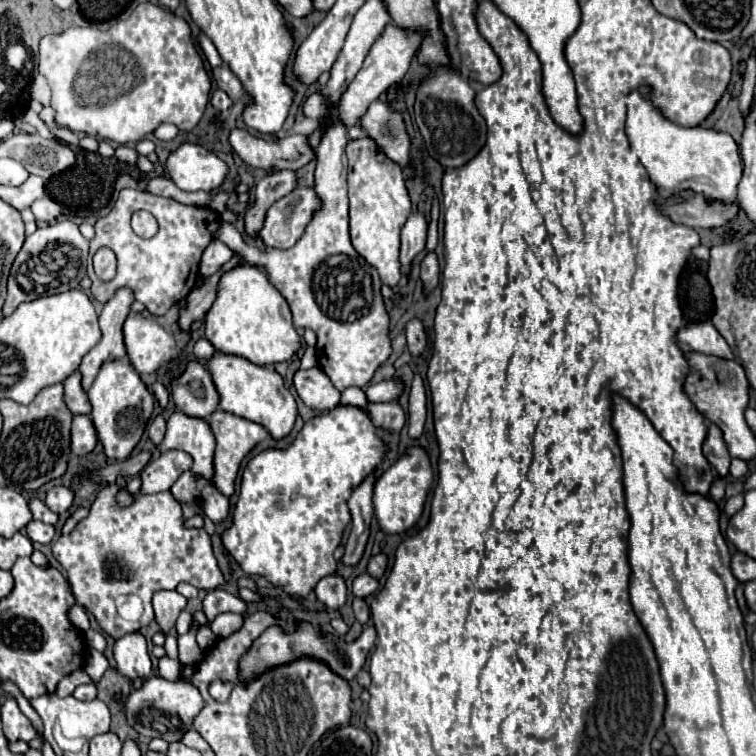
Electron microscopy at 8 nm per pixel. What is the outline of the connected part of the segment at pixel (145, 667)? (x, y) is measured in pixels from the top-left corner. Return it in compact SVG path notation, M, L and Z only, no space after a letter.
M135 631L127 633L121 639L115 641L113 655L117 661L117 667L121 667L123 675L129 679L145 679L151 675L151 659L147 651L147 641L145 637Z

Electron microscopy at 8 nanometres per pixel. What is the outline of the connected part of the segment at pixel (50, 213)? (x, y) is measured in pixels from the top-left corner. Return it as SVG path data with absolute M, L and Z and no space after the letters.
M51 197L37 199L37 201L31 205L31 211L33 211L35 219L37 219L37 221L43 221L43 223L49 223L49 221L53 221L55 217L61 215L59 203L55 203Z

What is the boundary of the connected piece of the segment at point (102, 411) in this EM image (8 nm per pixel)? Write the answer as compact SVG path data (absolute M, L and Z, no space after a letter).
M107 361L93 387L89 389L89 401L91 401L91 421L97 431L97 439L103 445L103 451L107 459L111 461L125 461L135 445L139 443L145 425L153 413L155 397L147 389L147 385L141 381L137 371L131 367L129 361Z

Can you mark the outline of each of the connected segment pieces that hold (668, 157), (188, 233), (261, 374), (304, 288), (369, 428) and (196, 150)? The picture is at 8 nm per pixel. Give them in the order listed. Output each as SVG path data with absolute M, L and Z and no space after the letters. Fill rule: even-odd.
M639 85L625 97L625 103L631 151L647 169L649 179L661 197L677 197L681 191L689 189L695 195L701 195L705 201L719 201L725 205L735 203L743 159L729 133L707 129L703 125L683 127L667 119L653 103L653 89L649 85Z
M123 189L113 205L113 209L101 217L95 223L95 237L91 239L89 247L89 267L87 275L91 279L91 293L99 303L107 303L117 289L129 287L133 291L135 301L143 303L145 309L153 315L165 315L169 307L185 299L191 289L195 287L195 281L199 277L197 265L203 255L203 251L209 247L209 243L215 239L215 233L221 225L221 215L213 211L211 207L199 207L199 205L183 205L175 199L137 191L137 189ZM137 209L145 209L153 213L153 217L159 223L159 231L151 239L141 239L131 231L131 215ZM97 247L111 247L117 255L117 275L115 279L103 283L95 277L91 267L91 257L97 251Z
M215 351L207 359L207 369L219 393L219 407L223 411L261 423L275 439L281 439L291 431L297 417L295 397L289 393L289 389L285 389L281 375L273 367L267 367L267 365L261 367L247 361L245 357Z
M331 123L317 147L315 167L315 195L321 203L303 237L291 249L259 251L243 239L233 225L221 225L217 239L223 241L233 253L251 265L267 269L271 283L287 299L293 325L309 327L317 335L319 367L327 373L331 383L343 391L351 385L367 387L375 369L391 355L389 345L389 315L381 297L381 281L377 269L367 265L365 259L353 249L349 241L349 211L347 211L347 129Z
M337 405L331 411L315 415L305 421L289 447L269 447L249 459L241 475L241 491L233 509L231 527L221 533L223 547L247 575L261 575L291 597L307 597L321 577L335 573L337 561L333 559L333 551L341 543L345 527L351 523L347 501L353 489L379 467L383 453L385 445L375 435L375 427L363 409Z
M183 143L169 153L165 171L181 191L217 191L227 177L227 165L201 145Z

